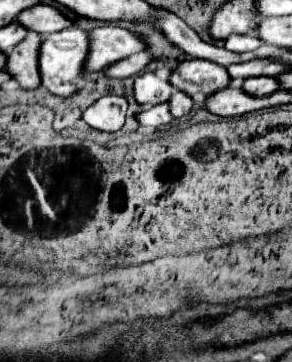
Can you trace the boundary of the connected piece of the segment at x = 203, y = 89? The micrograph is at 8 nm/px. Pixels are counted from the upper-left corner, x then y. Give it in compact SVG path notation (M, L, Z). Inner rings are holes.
M204 59L180 63L170 77L170 83L188 95L194 95L196 91L210 95L216 93L216 89L224 89L224 85L230 85L230 81L232 79L222 65Z

